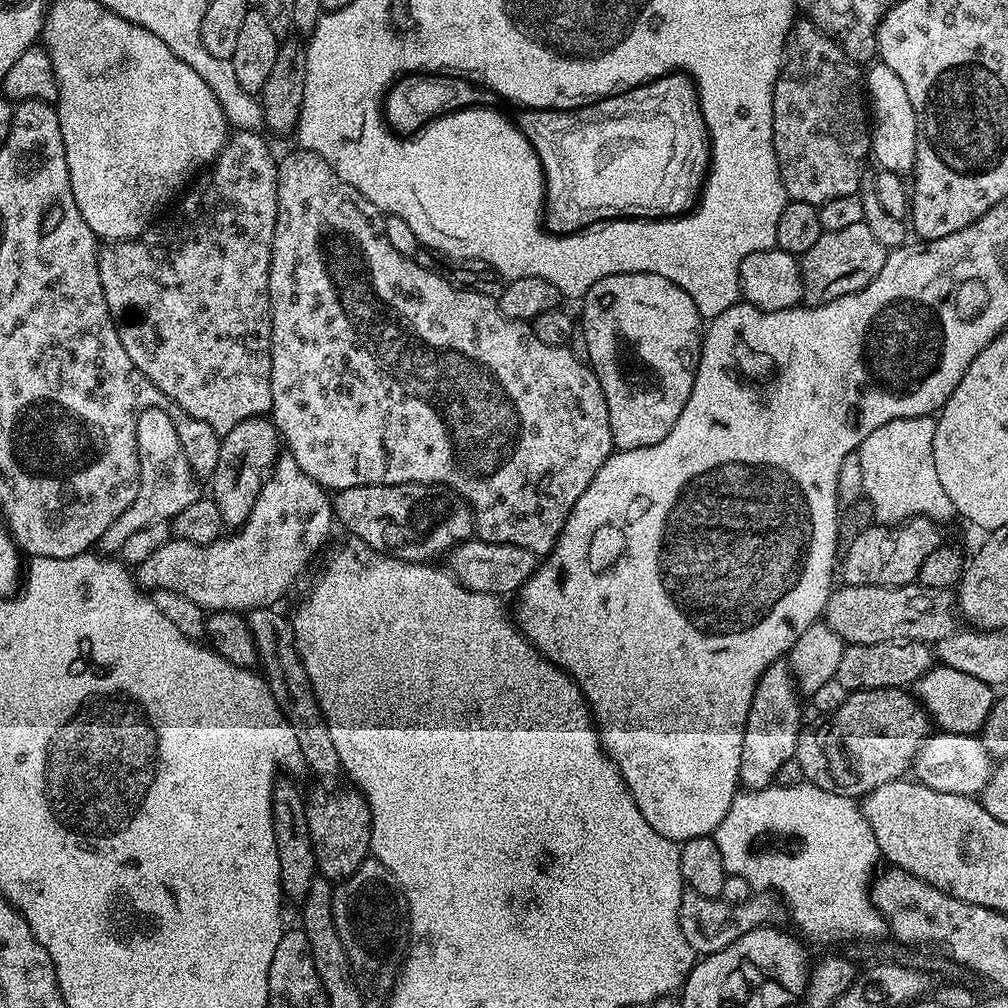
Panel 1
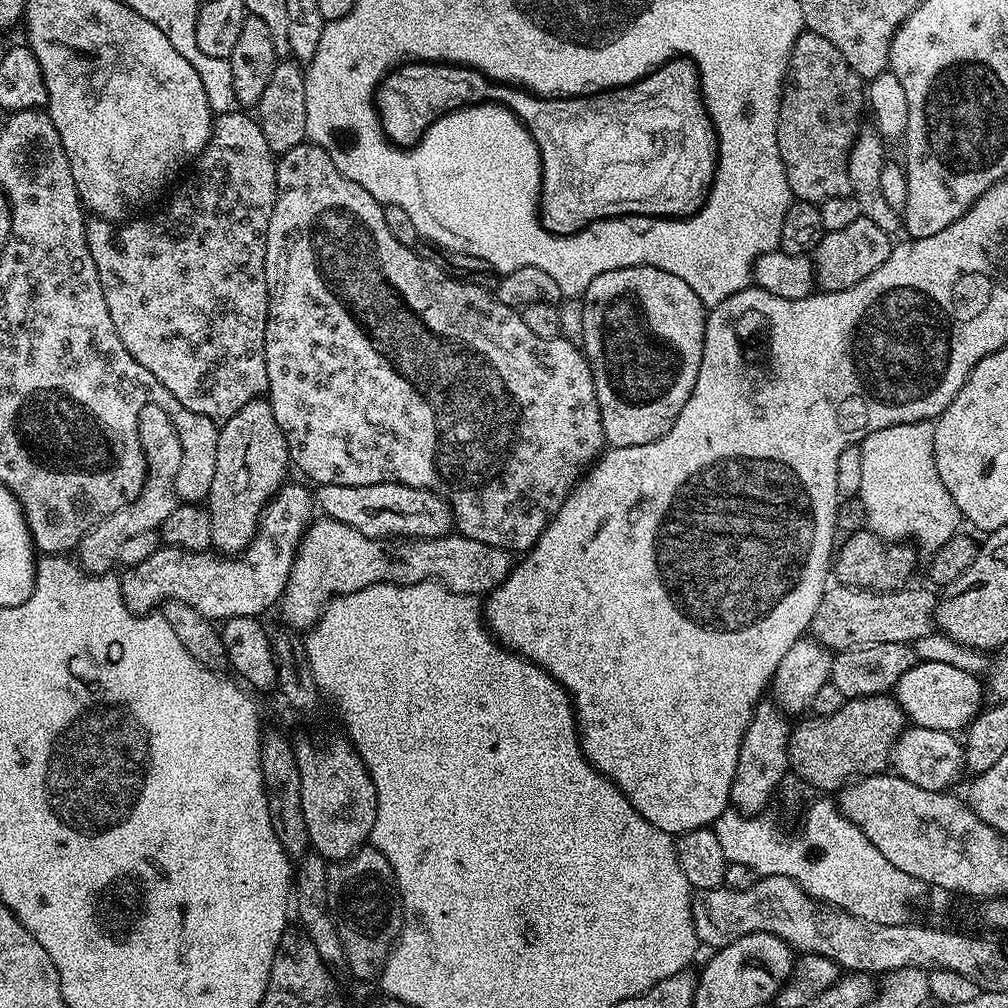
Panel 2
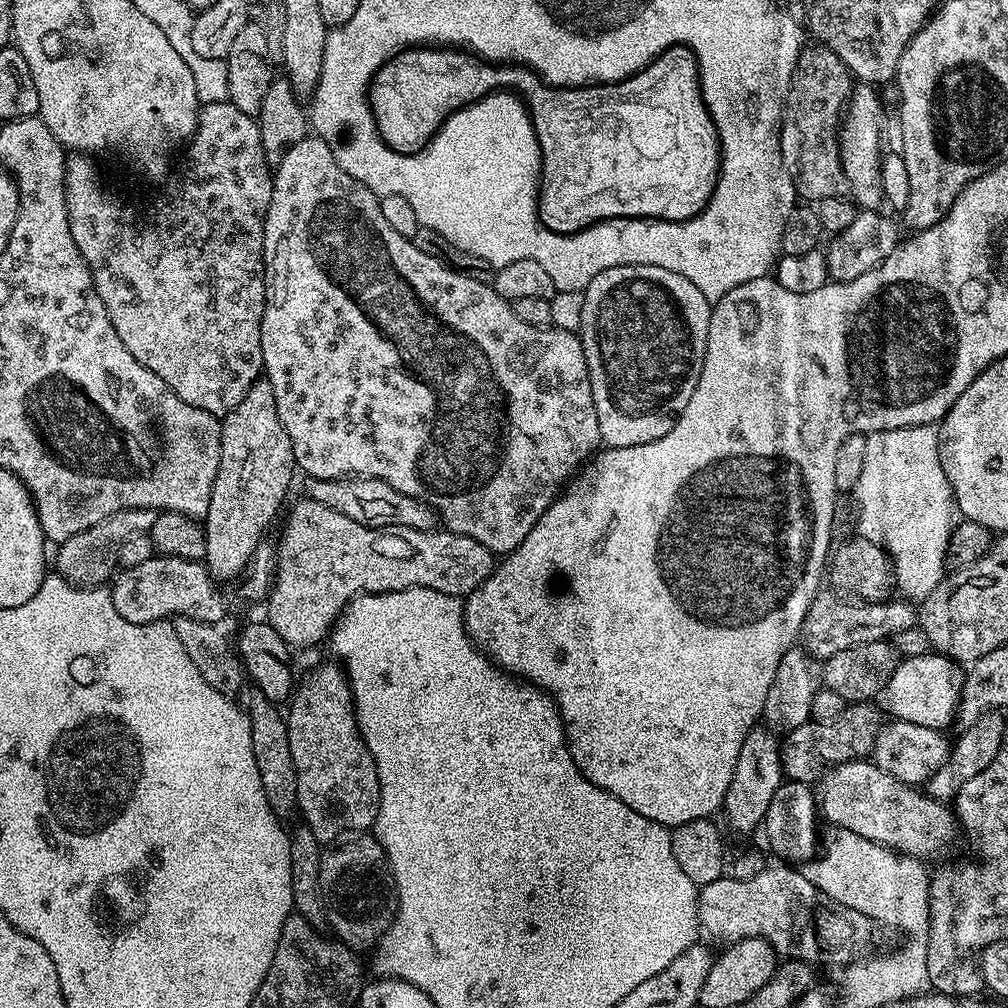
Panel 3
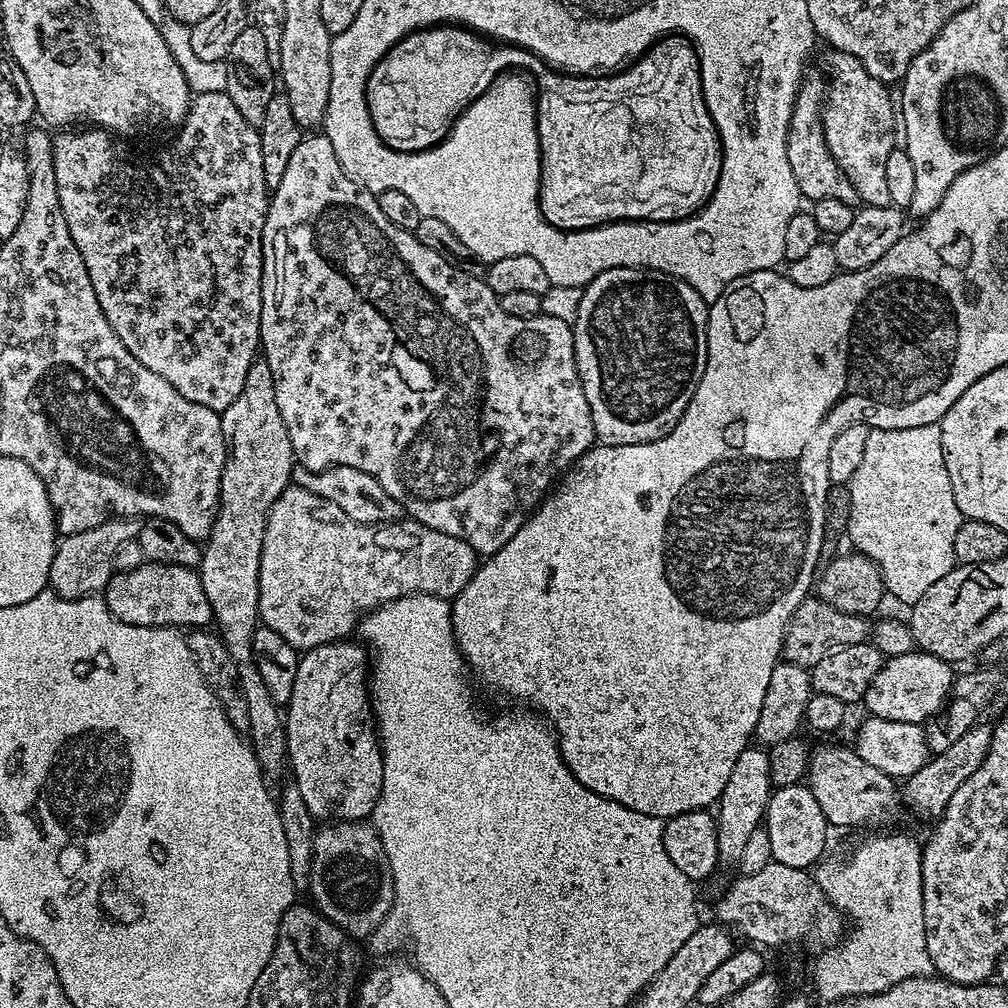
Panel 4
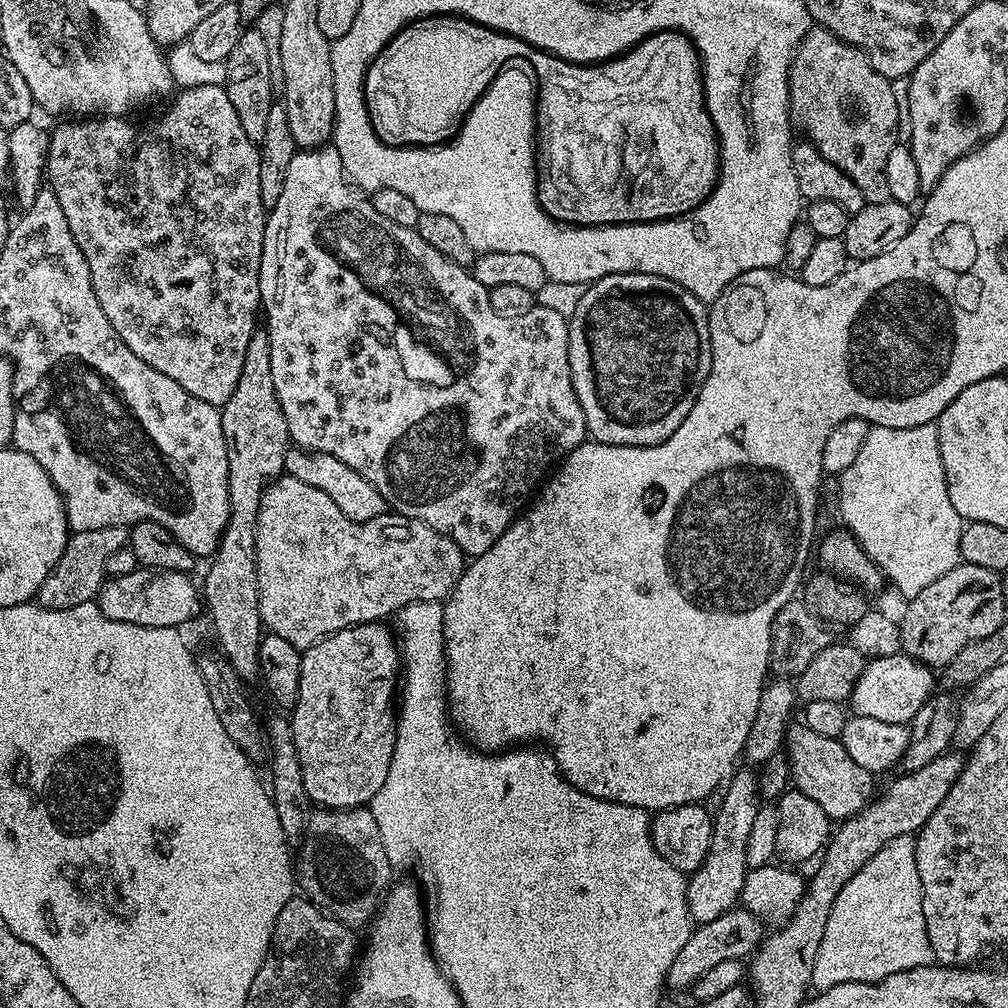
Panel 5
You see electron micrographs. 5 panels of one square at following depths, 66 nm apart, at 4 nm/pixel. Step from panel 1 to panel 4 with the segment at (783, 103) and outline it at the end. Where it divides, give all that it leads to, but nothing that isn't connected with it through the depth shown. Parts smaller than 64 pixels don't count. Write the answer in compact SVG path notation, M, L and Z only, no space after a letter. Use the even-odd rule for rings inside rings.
M805 75L800 81L800 88L794 98L794 110L790 114L790 126L786 134L786 159L790 162L794 182L798 182L798 190L805 201L835 198L837 202L846 202L846 206L856 208L860 204L858 190L854 190L850 178L842 174L842 166L838 166L834 154L830 154L830 146L826 146L826 134L822 126L825 99L825 77Z

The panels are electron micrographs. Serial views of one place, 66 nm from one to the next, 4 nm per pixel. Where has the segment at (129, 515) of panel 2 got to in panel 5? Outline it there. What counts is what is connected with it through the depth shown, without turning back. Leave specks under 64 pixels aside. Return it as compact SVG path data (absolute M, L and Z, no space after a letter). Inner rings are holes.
M106 526L102 530L72 532L68 538L66 550L62 550L62 558L58 558L46 582L42 582L38 603L44 608L54 610L70 610L70 606L93 603L106 579L106 561L109 560L110 554L114 554L114 550L127 545L128 534L127 527L118 526Z

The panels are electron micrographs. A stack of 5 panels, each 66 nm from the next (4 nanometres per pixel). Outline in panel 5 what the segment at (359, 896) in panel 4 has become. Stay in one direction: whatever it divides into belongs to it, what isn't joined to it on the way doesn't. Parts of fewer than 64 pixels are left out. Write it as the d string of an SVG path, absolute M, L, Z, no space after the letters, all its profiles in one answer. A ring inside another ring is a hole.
M371 807L351 810L312 810L304 827L304 838L299 845L300 857L294 860L294 872L298 877L298 888L305 897L323 908L329 916L336 917L353 930L367 925L375 917L390 885L394 869L390 858L386 858L386 846L382 846L382 834L378 834L378 822L374 822Z

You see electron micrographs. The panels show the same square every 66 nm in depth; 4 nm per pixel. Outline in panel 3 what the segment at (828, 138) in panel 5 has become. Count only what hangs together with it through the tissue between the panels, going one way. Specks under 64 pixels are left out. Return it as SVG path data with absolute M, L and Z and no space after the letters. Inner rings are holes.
M860 84L853 87L852 99L847 105L843 121L840 125L840 157L846 170L846 178L852 187L851 199L855 200L857 209L892 216L894 209L890 206L890 198L886 198L886 189L882 186L882 158L886 151L884 145L884 107L885 101L881 93L871 84Z

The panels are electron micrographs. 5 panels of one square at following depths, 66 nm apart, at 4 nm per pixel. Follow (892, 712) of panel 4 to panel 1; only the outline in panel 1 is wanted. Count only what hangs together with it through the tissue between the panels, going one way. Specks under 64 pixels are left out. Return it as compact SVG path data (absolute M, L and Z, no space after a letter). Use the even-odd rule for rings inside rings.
M934 666L914 685L914 695L924 705L931 723L941 732L975 736L984 729L986 718L992 709L997 693L986 682L959 670ZM937 724L937 725L936 725Z

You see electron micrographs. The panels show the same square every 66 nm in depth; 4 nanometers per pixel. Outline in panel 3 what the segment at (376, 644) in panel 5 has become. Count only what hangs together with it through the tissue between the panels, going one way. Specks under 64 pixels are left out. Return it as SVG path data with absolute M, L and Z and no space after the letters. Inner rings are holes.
M331 663L318 665L301 684L299 681L286 708L290 754L294 754L298 778L298 812L324 846L347 837L347 832L369 831L380 805L378 770L356 727L348 677L339 663Z

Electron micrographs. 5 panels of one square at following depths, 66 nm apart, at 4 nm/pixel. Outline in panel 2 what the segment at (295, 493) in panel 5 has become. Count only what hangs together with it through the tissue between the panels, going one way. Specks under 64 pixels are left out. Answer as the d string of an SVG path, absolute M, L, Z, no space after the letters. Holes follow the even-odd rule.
M316 518L300 540L288 585L280 597L278 613L288 623L285 625L289 629L307 630L316 623L325 604L333 596L357 592L371 584L417 584L423 580L435 580L458 594L480 598L500 587L513 567L513 557L505 548L459 534L439 536L433 540L376 540L354 530L354 526Z

